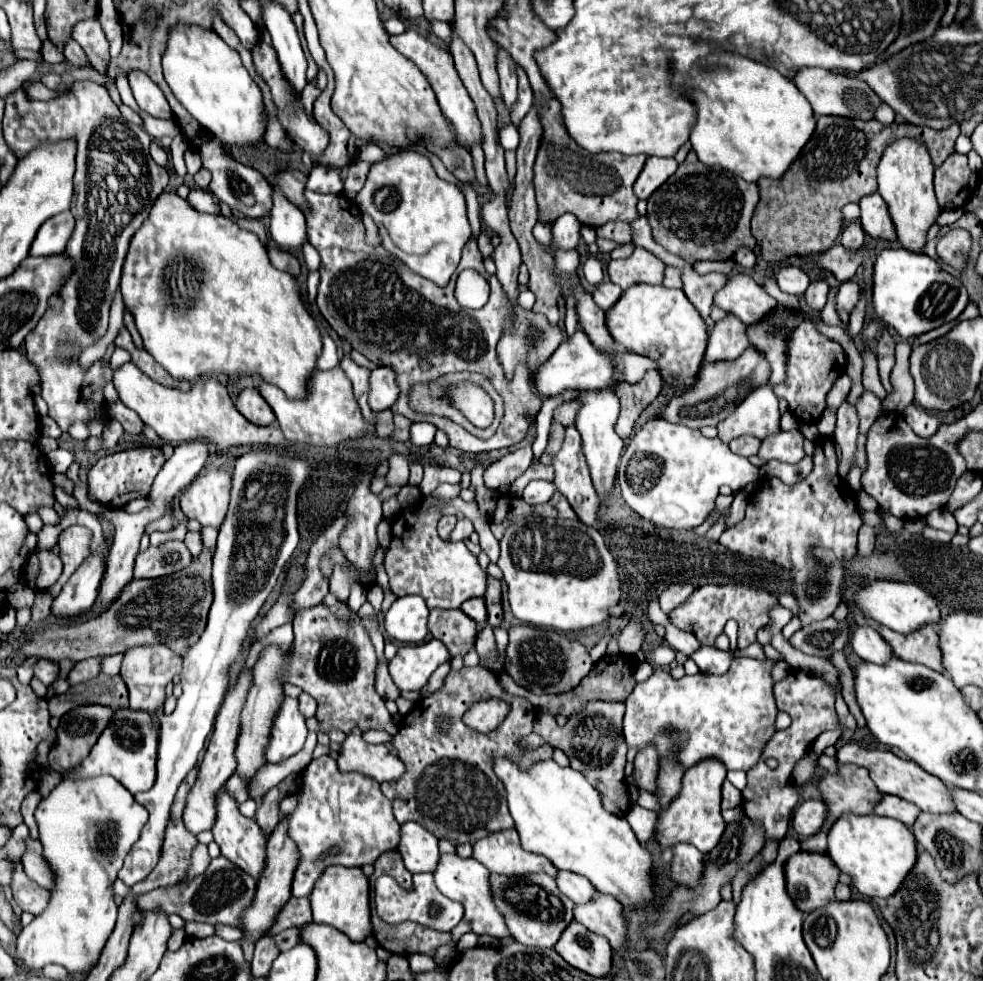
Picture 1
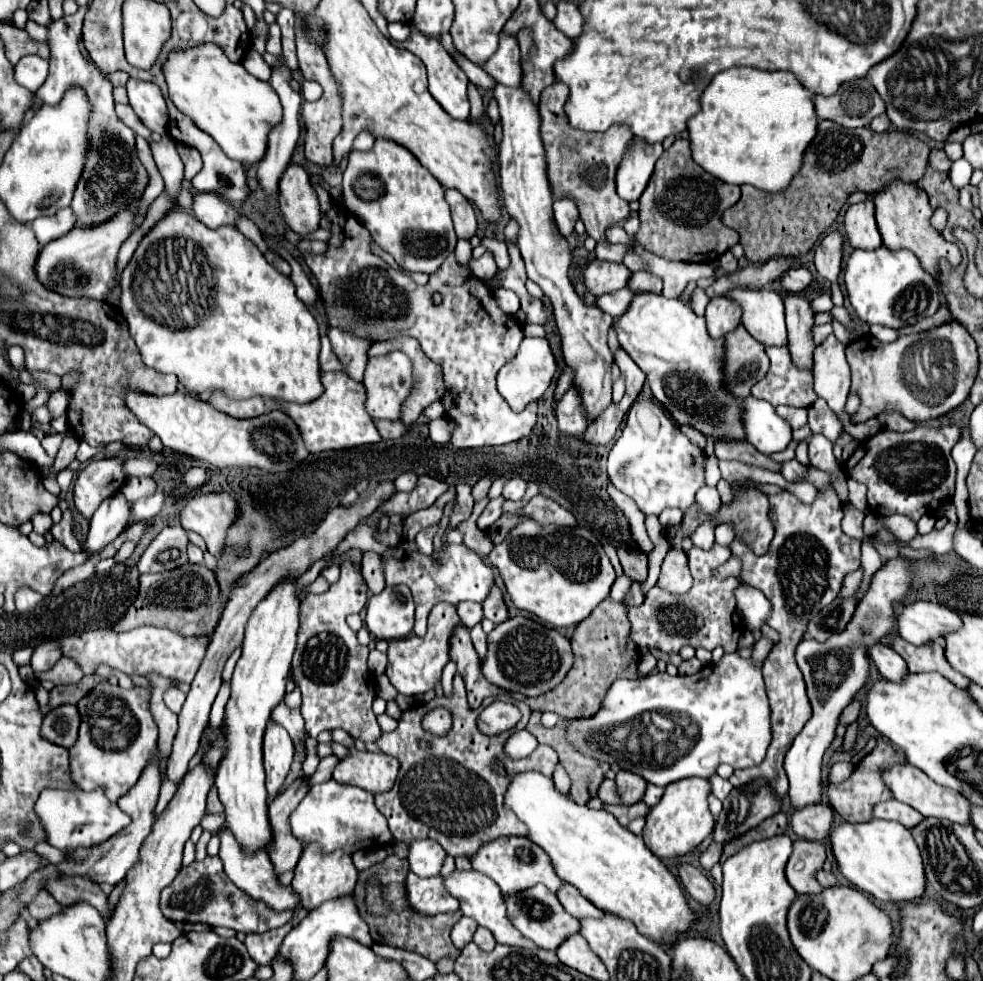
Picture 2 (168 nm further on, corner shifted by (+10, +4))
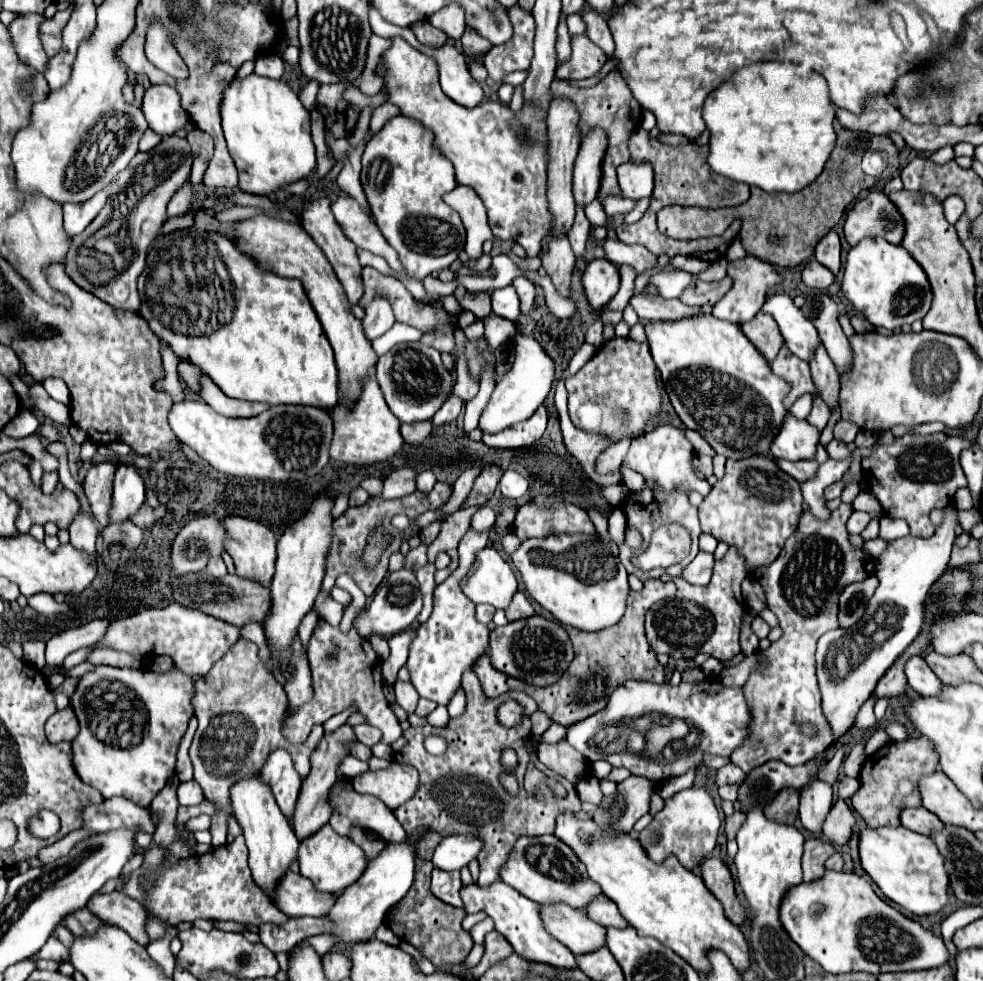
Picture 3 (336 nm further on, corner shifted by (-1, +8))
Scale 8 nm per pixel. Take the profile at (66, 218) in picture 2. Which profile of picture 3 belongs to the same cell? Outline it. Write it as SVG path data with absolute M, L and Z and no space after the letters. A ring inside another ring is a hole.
M100 191L84 203L64 203L64 231L70 237L84 231L94 221L94 217L100 213L106 199L108 199L106 191Z

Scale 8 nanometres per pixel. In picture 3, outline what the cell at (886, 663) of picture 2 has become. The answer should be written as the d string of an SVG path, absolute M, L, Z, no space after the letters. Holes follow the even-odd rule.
M914 655L912 659L906 661L904 673L906 673L908 685L910 685L916 693L920 693L922 697L938 695L940 689L942 689L940 679L932 673L932 669L926 665L926 661L924 661L922 657L918 657L918 655Z

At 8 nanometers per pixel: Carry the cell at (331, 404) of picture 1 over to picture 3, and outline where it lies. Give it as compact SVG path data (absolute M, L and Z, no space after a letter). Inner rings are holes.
M366 377L362 381L362 393L352 405L348 405L344 395L340 393L340 403L332 409L326 409L326 411L328 411L332 425L334 425L334 435L332 435L332 443L330 443L330 457L336 461L358 463L358 465L386 461L392 455L396 455L404 445L404 439L400 437L400 431L398 431L400 421L392 415L392 411L384 403L380 385L376 383L374 377Z

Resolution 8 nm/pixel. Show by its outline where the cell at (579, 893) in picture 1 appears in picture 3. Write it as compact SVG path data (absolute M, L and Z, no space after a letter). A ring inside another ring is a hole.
M598 895L596 899L592 899L592 903L588 903L586 913L600 925L604 927L620 927L624 929L628 923L626 919L620 915L618 907L614 901L610 901L606 895Z

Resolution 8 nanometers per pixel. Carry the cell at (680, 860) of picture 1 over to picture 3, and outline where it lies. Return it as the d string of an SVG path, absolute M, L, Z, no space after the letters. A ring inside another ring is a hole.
M714 857L706 859L702 863L702 879L704 879L708 891L722 903L726 917L734 925L740 925L746 919L746 913L736 899L734 881L732 881L732 875L730 875L726 863L722 859L714 859Z

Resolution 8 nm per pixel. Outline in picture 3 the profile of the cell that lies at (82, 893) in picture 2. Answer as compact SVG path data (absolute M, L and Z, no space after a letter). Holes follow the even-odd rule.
M114 891L114 893L98 893L92 895L88 901L88 909L102 921L110 921L114 925L118 925L120 929L124 929L136 943L140 945L148 945L148 937L144 931L146 925L146 911L140 903L132 901L128 895L124 895L122 891Z

